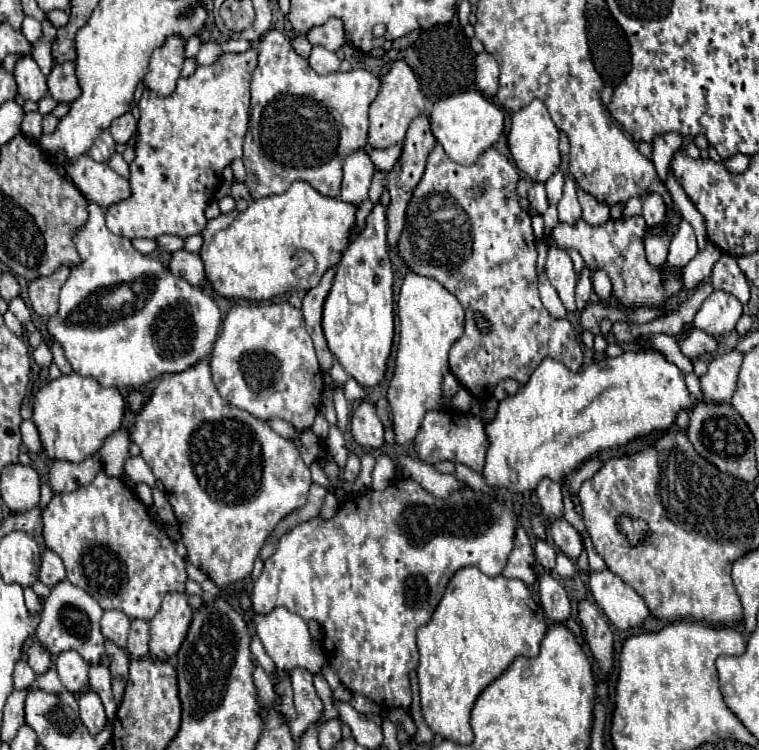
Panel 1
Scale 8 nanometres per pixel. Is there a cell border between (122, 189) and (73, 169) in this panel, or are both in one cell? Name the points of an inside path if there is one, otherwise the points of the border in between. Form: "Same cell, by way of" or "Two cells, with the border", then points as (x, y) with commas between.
Same cell, by way of (107, 191), (89, 187)

